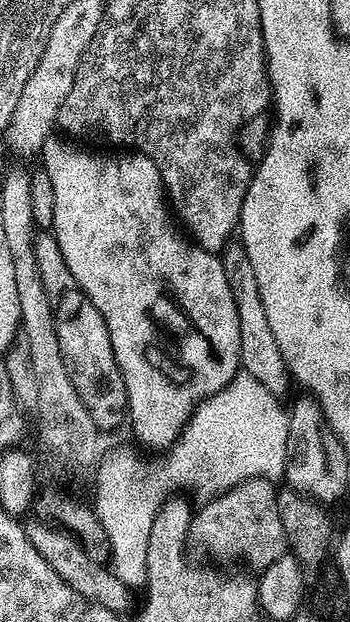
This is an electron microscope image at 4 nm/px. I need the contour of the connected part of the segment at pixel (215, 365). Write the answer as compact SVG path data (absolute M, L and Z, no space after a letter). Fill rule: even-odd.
M52 135L44 143L44 147L42 148L40 154L41 168L46 169L48 171L48 179L52 179L53 202L56 203L52 232L54 234L54 238L56 239L56 243L60 243L60 251L64 255L64 263L68 263L68 271L72 271L72 275L76 279L76 283L82 288L86 298L88 298L88 300L94 304L96 311L100 311L100 315L104 319L104 327L108 327L108 339L112 339L112 355L116 355L116 363L118 364L116 373L117 376L122 376L122 385L124 388L126 388L124 400L128 406L128 426L130 425L131 431L134 432L135 439L139 441L137 444L141 446L143 450L146 448L158 449L157 451L165 451L178 440L179 435L182 433L183 427L186 425L186 420L190 418L190 414L194 411L194 407L199 405L201 401L215 397L216 394L218 394L218 392L221 391L221 389L223 389L223 387L225 387L228 382L230 382L231 379L240 371L240 362L242 359L242 356L240 355L240 319L236 315L236 299L232 299L232 291L228 287L228 279L224 275L224 267L222 266L221 256L216 253L209 253L208 250L200 248L199 245L194 244L193 240L187 239L180 232L179 226L176 224L175 218L172 216L171 210L168 208L168 198L162 184L162 176L156 167L156 163L153 161L153 159L151 159L151 157L146 157L144 154L137 151L123 152L126 153L123 155L123 157L113 157L113 155L110 153L89 153L88 150L81 149L80 146L73 145L73 143L70 141L73 140L63 139L58 135Z

